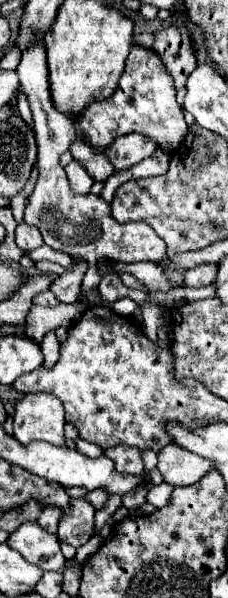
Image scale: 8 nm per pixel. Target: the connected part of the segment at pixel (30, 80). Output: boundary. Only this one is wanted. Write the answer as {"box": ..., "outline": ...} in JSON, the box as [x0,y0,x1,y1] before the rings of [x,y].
{"box":[17,42,167,264],"outline":[[[43,42],[29,44],[23,50],[21,64],[17,68],[21,88],[29,96],[31,112],[33,112],[33,122],[35,122],[35,138],[39,146],[37,154],[37,164],[39,164],[39,182],[35,190],[29,196],[29,202],[25,206],[25,222],[41,228],[45,244],[49,244],[53,250],[61,252],[89,252],[89,264],[95,260],[107,256],[117,262],[141,262],[141,260],[153,260],[161,262],[167,260],[165,244],[163,240],[155,234],[151,226],[145,222],[129,222],[129,224],[119,224],[113,220],[109,212],[109,204],[101,200],[101,196],[85,194],[77,196],[69,192],[69,182],[65,176],[63,166],[59,164],[59,156],[67,152],[77,140],[77,132],[73,126],[73,120],[59,112],[53,104],[51,98],[51,88],[49,88],[49,68],[47,68],[47,52]]]}

